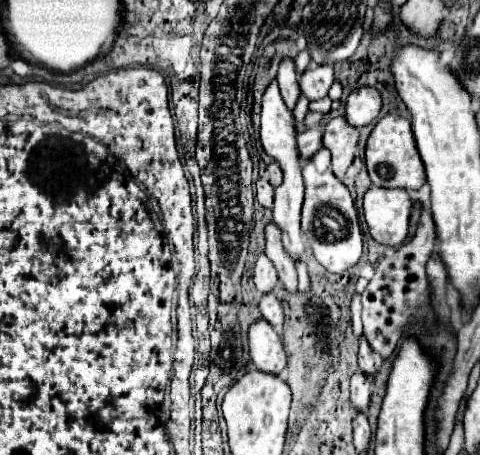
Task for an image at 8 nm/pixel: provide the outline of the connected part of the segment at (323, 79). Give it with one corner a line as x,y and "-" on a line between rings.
312,64
300,76
302,94
308,100
324,98
330,90
332,82
334,82
334,66
330,66
330,64

